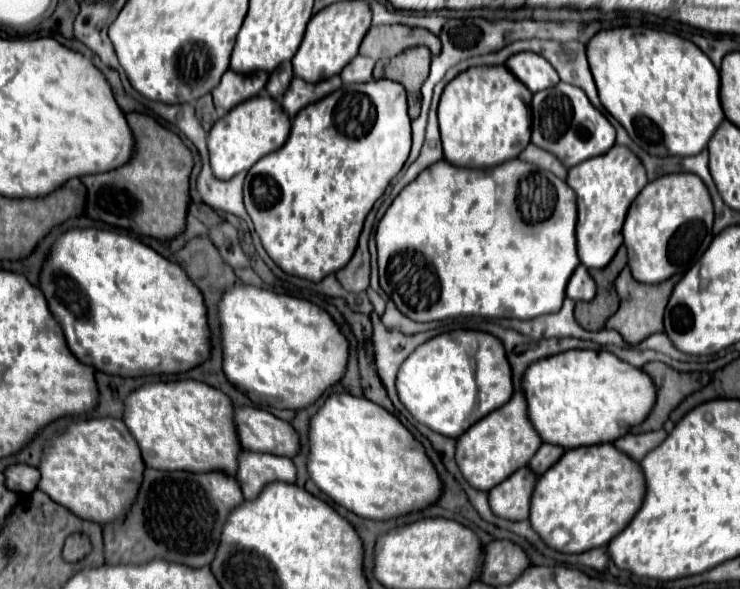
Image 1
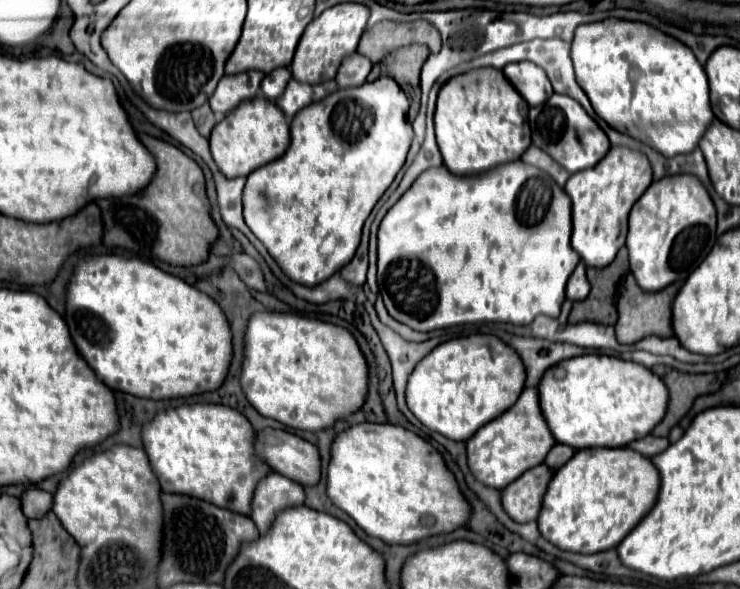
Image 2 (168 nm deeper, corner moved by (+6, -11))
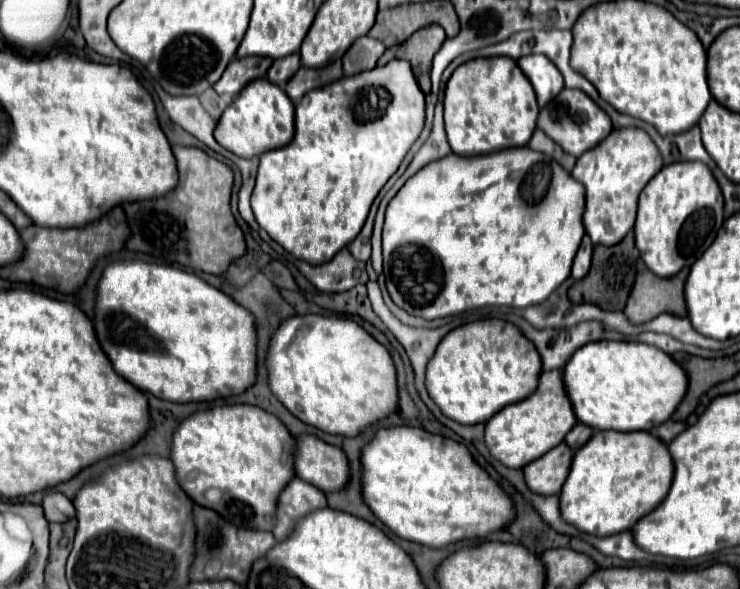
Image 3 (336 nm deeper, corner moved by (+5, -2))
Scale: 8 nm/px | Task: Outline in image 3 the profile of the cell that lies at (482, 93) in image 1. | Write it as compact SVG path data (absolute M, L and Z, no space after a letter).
M477 57L463 65L459 65L445 89L445 131L453 153L457 155L483 155L501 151L507 147L523 147L531 139L537 127L539 105L535 99L535 91L531 91L531 83L527 83L527 75L523 75L517 67L515 59L507 57Z

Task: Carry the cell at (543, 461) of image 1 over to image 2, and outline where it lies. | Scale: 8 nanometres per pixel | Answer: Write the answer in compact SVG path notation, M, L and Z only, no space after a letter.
M556 444L556 446L548 452L544 464L546 464L548 468L552 468L552 470L558 470L560 466L564 466L564 464L572 458L574 452L576 452L574 448L566 448L564 444Z

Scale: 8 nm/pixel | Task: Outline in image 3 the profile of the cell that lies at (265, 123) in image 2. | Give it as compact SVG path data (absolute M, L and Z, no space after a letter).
M255 79L225 109L215 127L215 139L221 143L221 147L233 151L239 157L255 157L265 151L279 149L293 139L295 131L293 115L295 107L281 87L269 83L267 79Z

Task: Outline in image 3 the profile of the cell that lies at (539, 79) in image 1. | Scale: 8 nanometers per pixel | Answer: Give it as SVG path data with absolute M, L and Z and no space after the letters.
M527 55L517 63L523 69L523 73L529 77L541 107L543 103L555 99L555 95L559 95L559 91L565 87L563 75L559 75L555 63L551 63L551 59L547 59L545 55Z

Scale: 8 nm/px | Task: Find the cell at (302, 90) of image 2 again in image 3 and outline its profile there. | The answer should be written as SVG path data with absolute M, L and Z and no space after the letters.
M301 67L287 83L285 91L293 101L299 101L307 91L317 87L317 79L319 79L319 69L311 69L311 67Z

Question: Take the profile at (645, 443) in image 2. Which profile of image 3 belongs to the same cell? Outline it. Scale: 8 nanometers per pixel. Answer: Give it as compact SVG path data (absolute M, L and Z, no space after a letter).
M669 419L669 421L665 421L663 425L655 427L655 431L651 431L651 433L653 433L653 435L657 435L659 439L663 439L665 443L671 443L671 439L675 439L675 435L679 435L679 433L681 433L681 431L685 431L685 429L687 429L687 423Z

